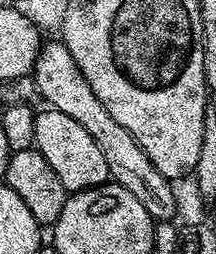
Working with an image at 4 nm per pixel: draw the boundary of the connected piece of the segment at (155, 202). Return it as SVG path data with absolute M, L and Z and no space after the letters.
M62 40L42 42L35 60L34 77L36 91L47 100L46 104L50 108L61 111L61 115L69 115L69 119L77 119L77 123L81 123L81 127L85 127L85 131L93 135L93 143L97 143L101 156L105 159L105 167L109 167L110 180L125 187L129 195L136 197L152 220L171 221L176 211L172 182L161 175L161 171L157 171L153 163L149 163L149 157L145 155L145 151L141 151L137 139L133 139L133 135L129 135L129 131L125 131L125 127L121 127L121 123L117 123L117 119L113 119L113 115L105 111L105 103L101 103L97 95L93 95L89 83L81 75L73 55L69 55Z

